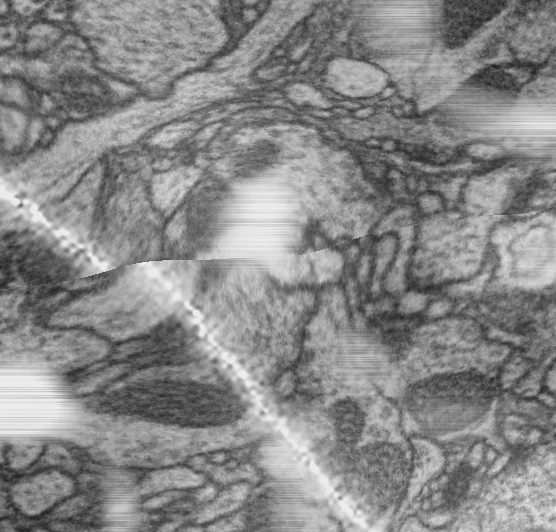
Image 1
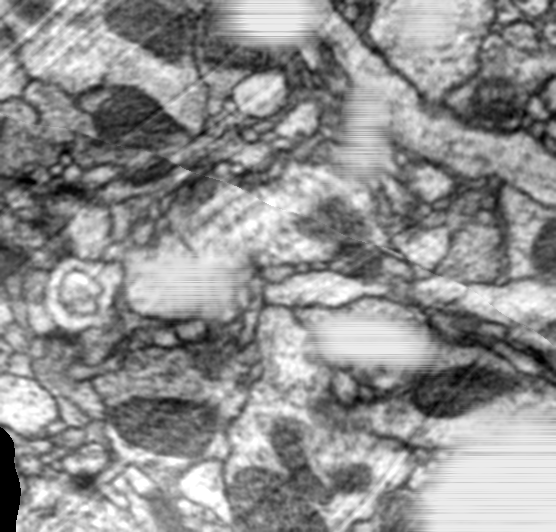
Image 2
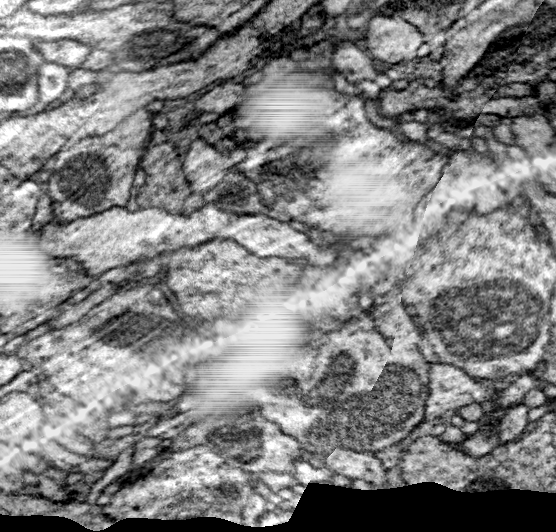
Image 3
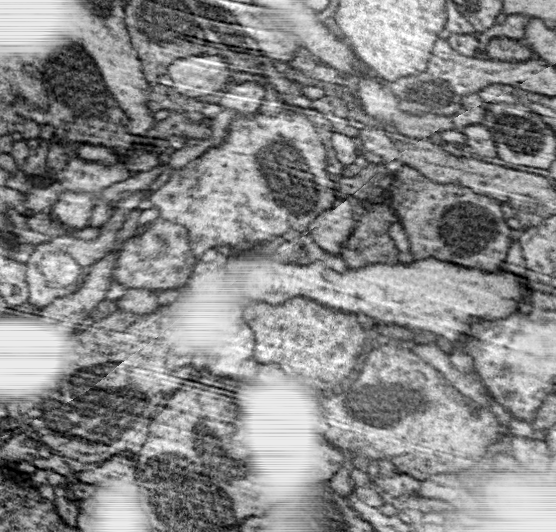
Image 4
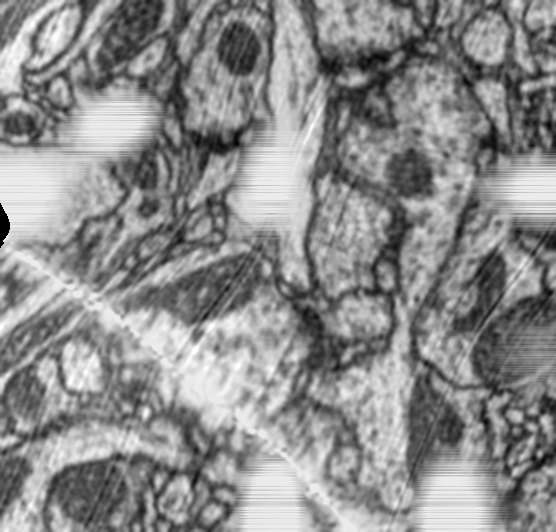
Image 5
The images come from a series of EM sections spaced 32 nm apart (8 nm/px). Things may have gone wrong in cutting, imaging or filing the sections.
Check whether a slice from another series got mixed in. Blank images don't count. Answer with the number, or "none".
none

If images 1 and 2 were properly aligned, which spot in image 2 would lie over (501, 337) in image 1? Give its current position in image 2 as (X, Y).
(104, 368)

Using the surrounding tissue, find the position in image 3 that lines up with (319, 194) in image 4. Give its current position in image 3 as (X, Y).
(256, 165)

